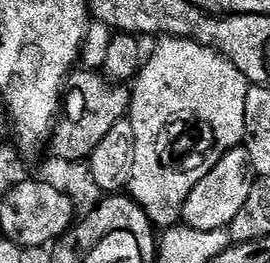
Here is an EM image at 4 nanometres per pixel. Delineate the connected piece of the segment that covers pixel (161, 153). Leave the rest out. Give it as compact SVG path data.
M162 38L159 43L151 54L149 51L130 90L128 119L132 130L138 130L138 146L150 146L150 166L175 161L176 155L185 156L188 148L180 146L173 150L172 144L166 138L166 130L190 130L190 112L202 112L202 118L210 122L216 140L214 152L204 164L204 170L212 172L212 168L216 168L227 150L237 150L243 145L246 137L246 97L251 83L247 82L240 70L224 55L217 54L212 48L198 42L191 42L189 38Z

